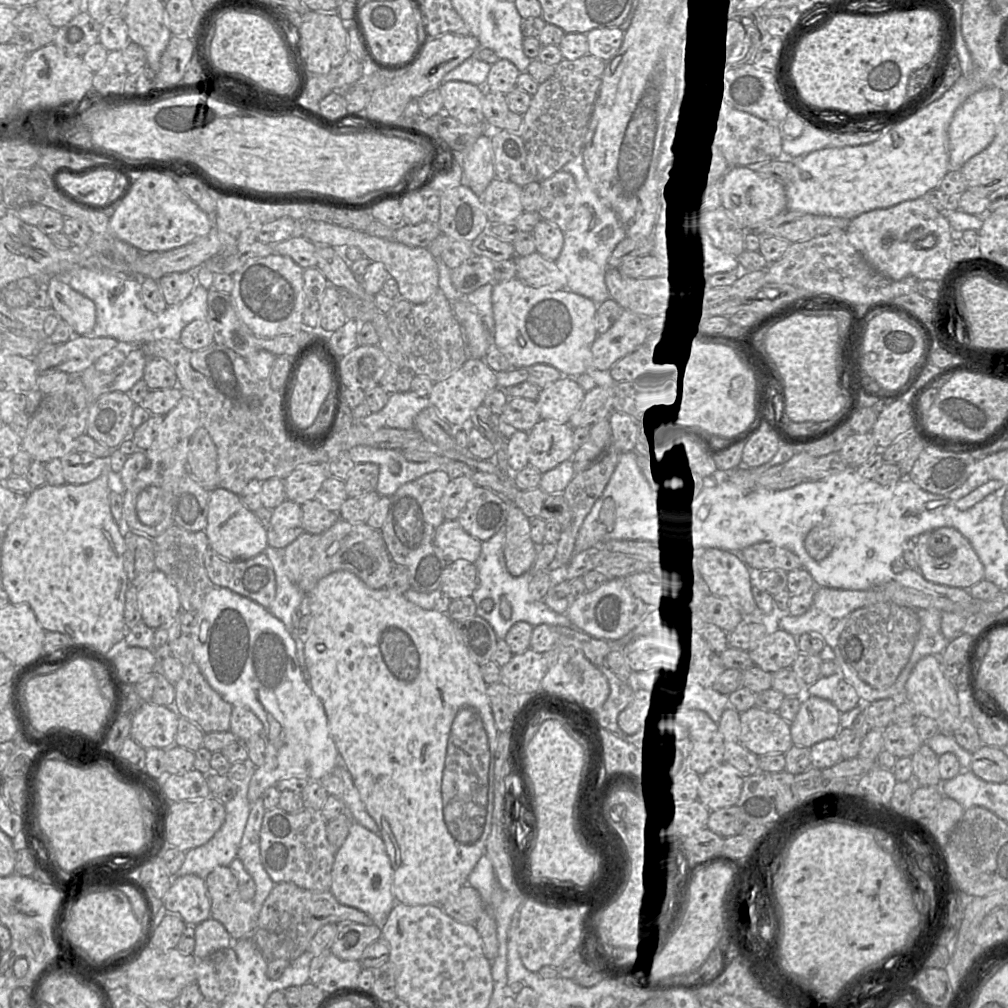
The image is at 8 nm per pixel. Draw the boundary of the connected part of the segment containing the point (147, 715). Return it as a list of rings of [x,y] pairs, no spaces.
[[[143,703],[133,714],[130,737],[145,749],[168,749],[175,744],[179,717],[173,706]]]

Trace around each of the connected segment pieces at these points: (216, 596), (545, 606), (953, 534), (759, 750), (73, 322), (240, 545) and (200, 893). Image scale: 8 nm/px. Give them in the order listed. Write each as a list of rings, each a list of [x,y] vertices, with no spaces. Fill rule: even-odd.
[[[213,587],[196,613],[196,625],[189,635],[193,643],[193,661],[209,685],[232,706],[244,706],[263,723],[266,746],[265,764],[257,767],[250,780],[248,800],[254,803],[270,787],[284,779],[320,781],[333,773],[339,753],[331,737],[325,709],[314,694],[301,669],[296,642],[283,622],[268,609],[227,588]]]
[[[504,526],[481,544],[481,553],[474,563],[477,568],[478,585],[471,595],[477,605],[476,616],[485,619],[492,626],[498,640],[504,640],[508,630],[517,622],[526,622],[532,626],[546,624],[553,628],[558,626],[574,627],[565,615],[571,601],[555,594],[545,597],[544,601],[535,600],[529,591],[531,571],[529,570],[521,576],[512,576],[505,565],[504,545]],[[502,599],[506,599],[511,606],[512,612],[509,619],[504,619],[501,615]]]
[[[941,527],[924,532],[914,539],[917,569],[931,582],[969,589],[984,579],[984,566],[970,542],[956,529]]]
[[[758,707],[740,713],[739,743],[758,757],[785,754],[794,745],[790,723],[777,712]]]
[[[52,276],[47,281],[52,308],[71,326],[76,335],[89,335],[96,323],[92,300],[72,289],[64,277]]]
[[[220,487],[210,492],[204,532],[210,551],[229,561],[251,559],[264,553],[268,547],[267,529],[261,525],[255,513],[243,504],[240,496]]]
[[[185,875],[175,879],[163,897],[168,913],[178,915],[188,926],[211,918],[211,900],[204,879]]]

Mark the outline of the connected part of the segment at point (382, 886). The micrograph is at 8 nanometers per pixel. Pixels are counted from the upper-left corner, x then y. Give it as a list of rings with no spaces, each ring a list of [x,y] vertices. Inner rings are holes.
[[[353,822],[345,842],[334,854],[330,892],[339,903],[364,912],[381,928],[396,904],[392,882],[393,870],[382,837]]]

